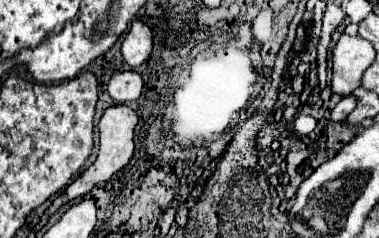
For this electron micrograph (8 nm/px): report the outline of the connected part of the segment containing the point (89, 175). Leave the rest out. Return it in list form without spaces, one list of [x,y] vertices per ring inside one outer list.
[[[115,104],[115,106],[109,106],[103,116],[101,116],[101,122],[99,122],[99,154],[97,154],[97,160],[79,174],[79,178],[75,178],[67,188],[65,192],[61,194],[61,202],[71,202],[79,196],[85,196],[87,192],[91,192],[91,188],[99,182],[105,182],[109,180],[117,170],[121,170],[133,156],[133,136],[135,136],[135,126],[137,126],[137,114],[133,108],[125,106],[125,104]]]

